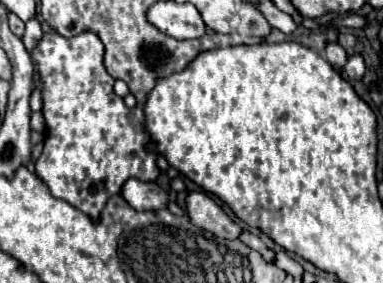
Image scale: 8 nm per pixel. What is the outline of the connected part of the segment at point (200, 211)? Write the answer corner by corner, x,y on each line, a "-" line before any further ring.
189,191
187,199
187,215
189,219
205,231
215,233
223,239
237,239
241,227
203,191

